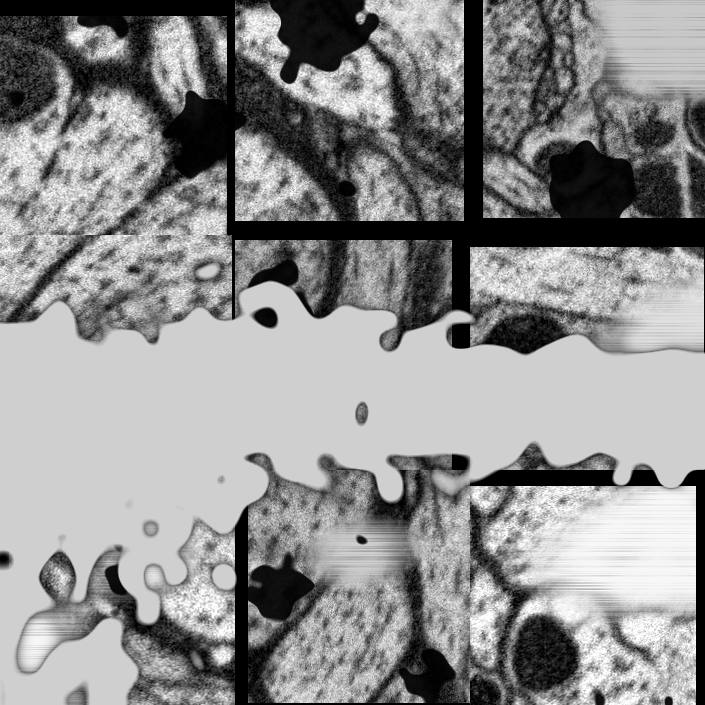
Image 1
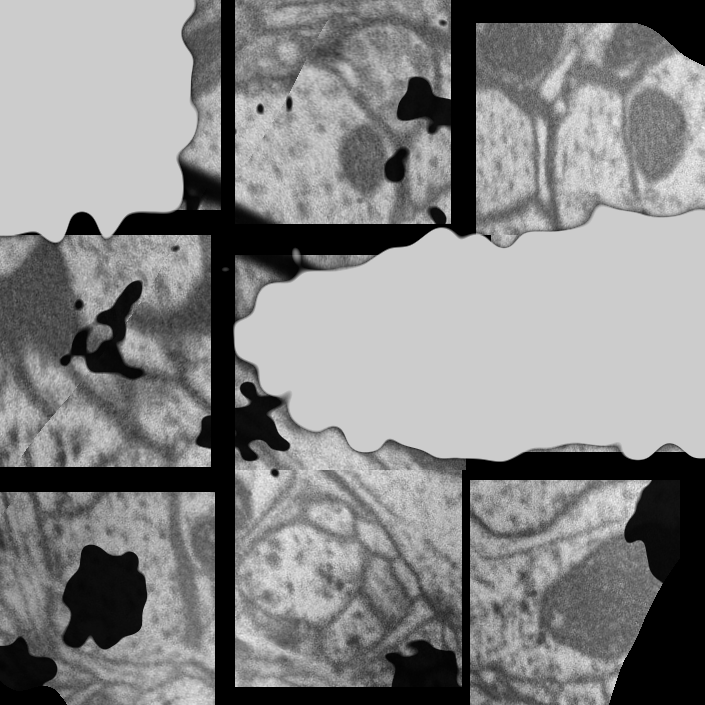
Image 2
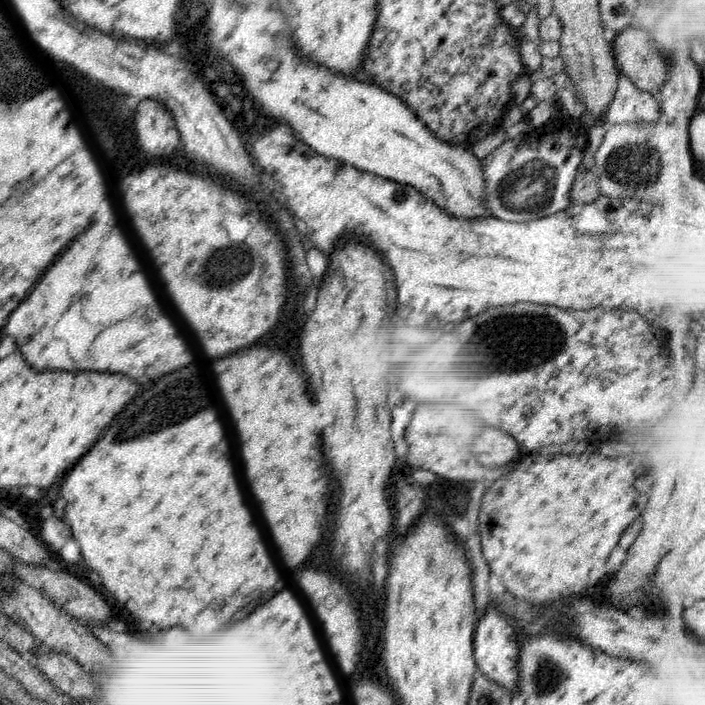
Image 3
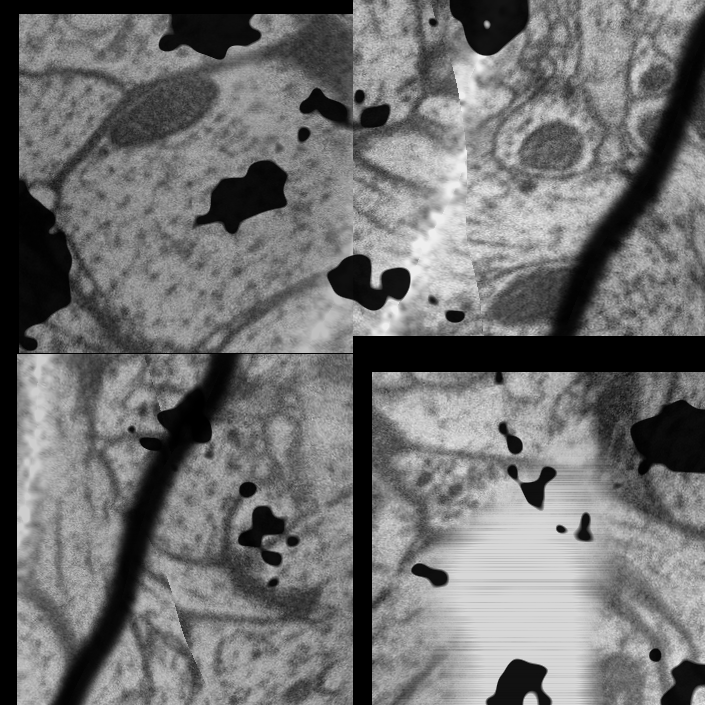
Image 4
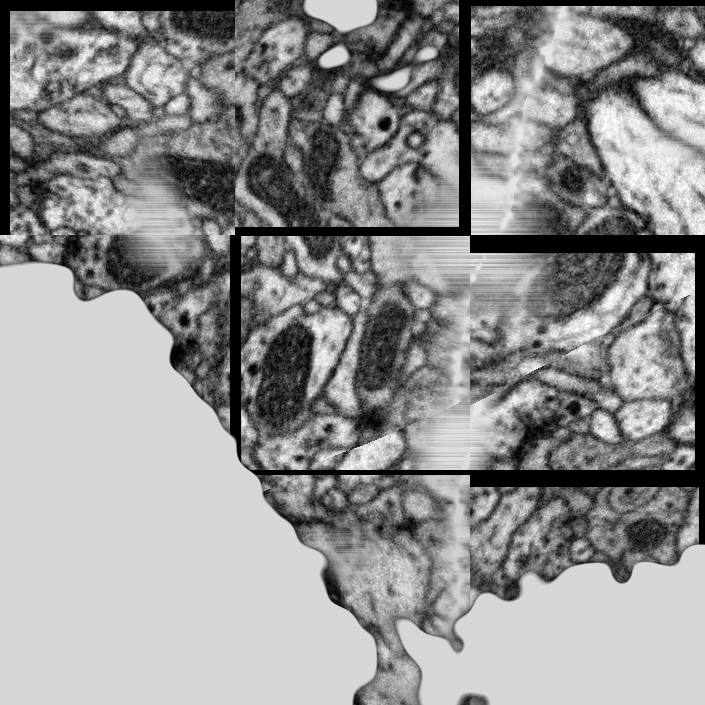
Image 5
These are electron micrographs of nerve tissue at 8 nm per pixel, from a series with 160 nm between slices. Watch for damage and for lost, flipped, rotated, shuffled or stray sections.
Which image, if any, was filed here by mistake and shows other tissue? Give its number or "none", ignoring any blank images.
5

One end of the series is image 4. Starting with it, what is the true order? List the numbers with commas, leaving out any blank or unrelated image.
4, 3, 1, 2

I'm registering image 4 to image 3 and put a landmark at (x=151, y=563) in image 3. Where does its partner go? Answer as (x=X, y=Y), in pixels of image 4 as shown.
(x=164, y=257)

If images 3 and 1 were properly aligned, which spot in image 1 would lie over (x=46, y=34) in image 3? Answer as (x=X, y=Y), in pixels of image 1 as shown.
(x=55, y=49)

